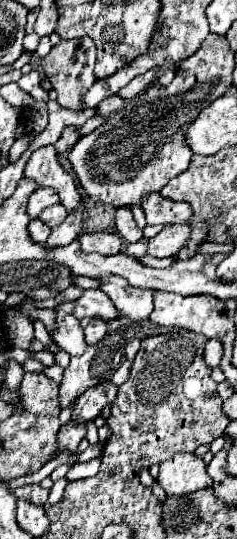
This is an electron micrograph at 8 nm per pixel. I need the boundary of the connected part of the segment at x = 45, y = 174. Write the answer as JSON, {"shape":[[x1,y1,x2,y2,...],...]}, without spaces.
{"shape":[[52,145,40,147,30,155,24,177,36,181,40,187,52,187,60,195,60,203,66,207,68,213,76,211,76,207,82,203,82,195,78,193,74,179,58,163]]}

